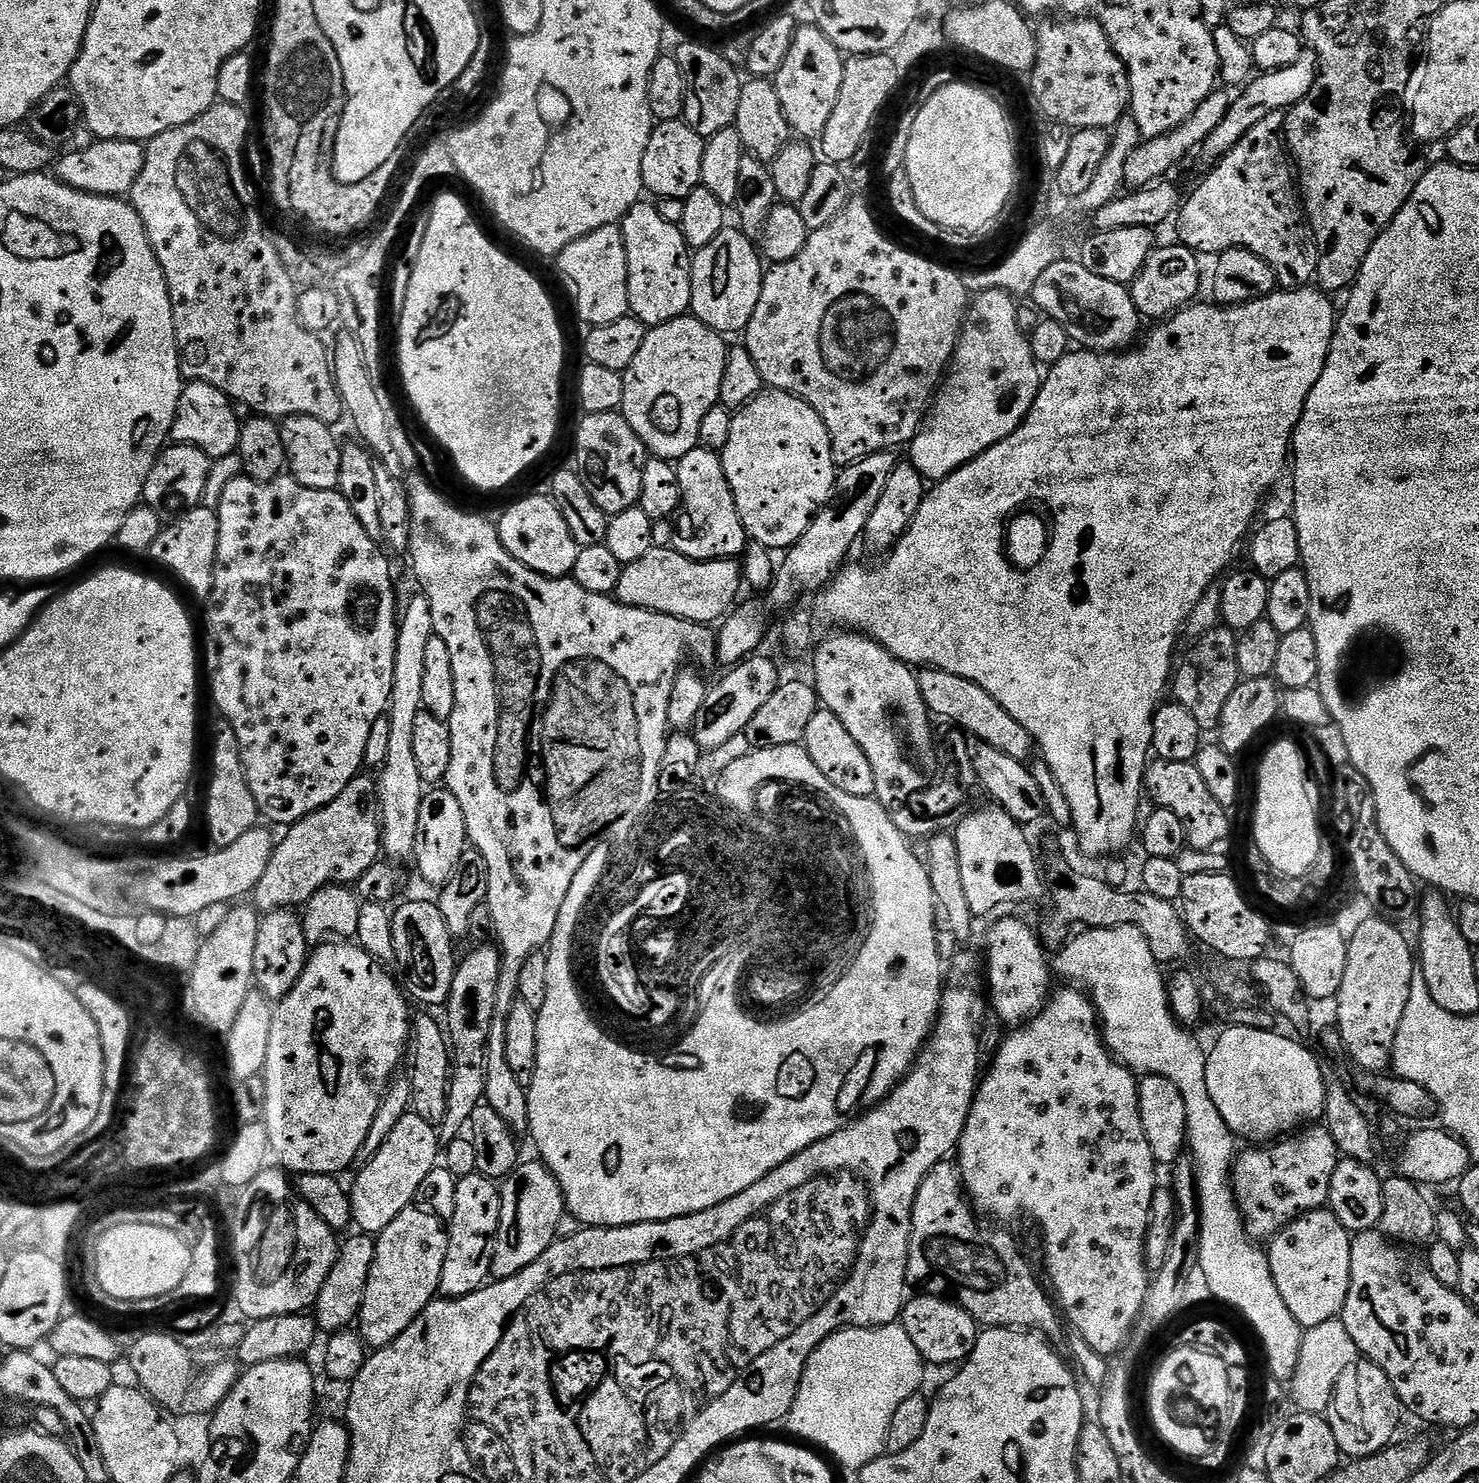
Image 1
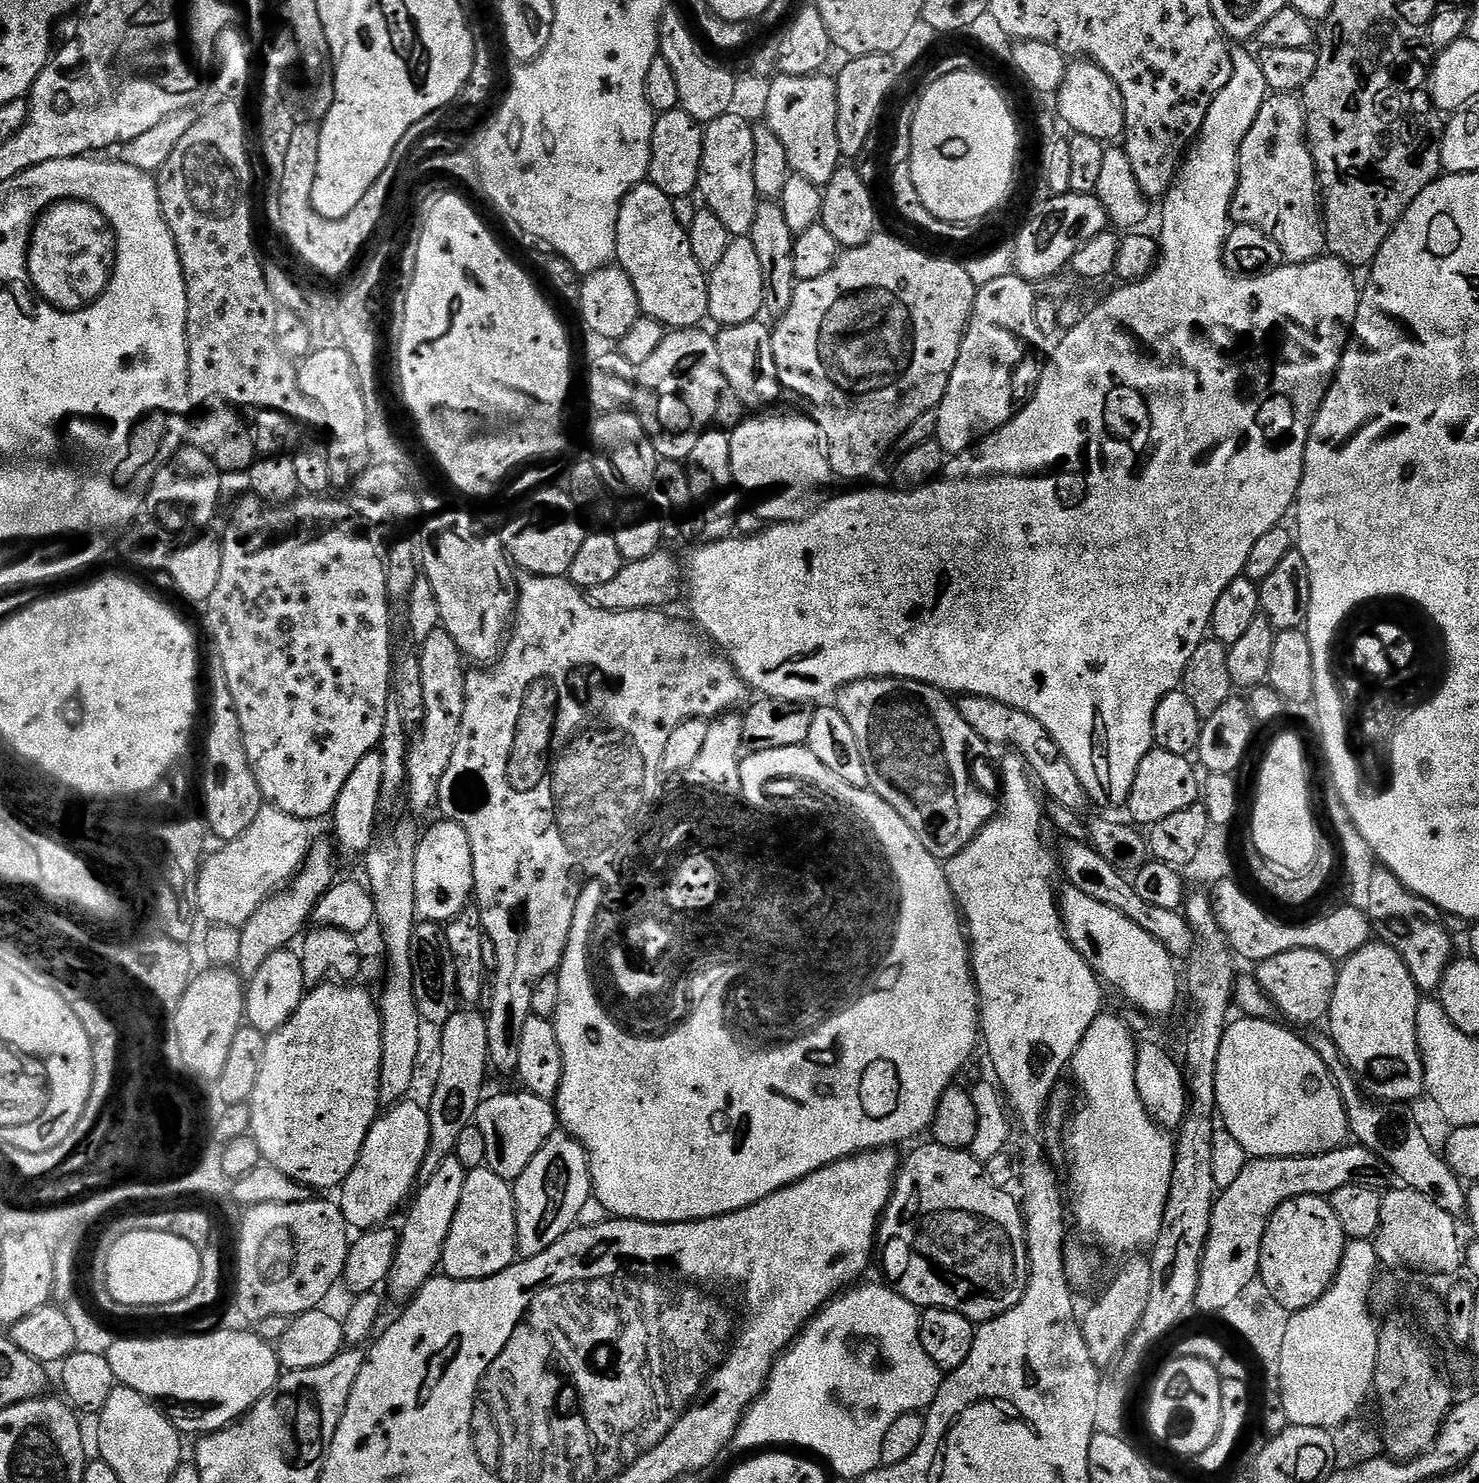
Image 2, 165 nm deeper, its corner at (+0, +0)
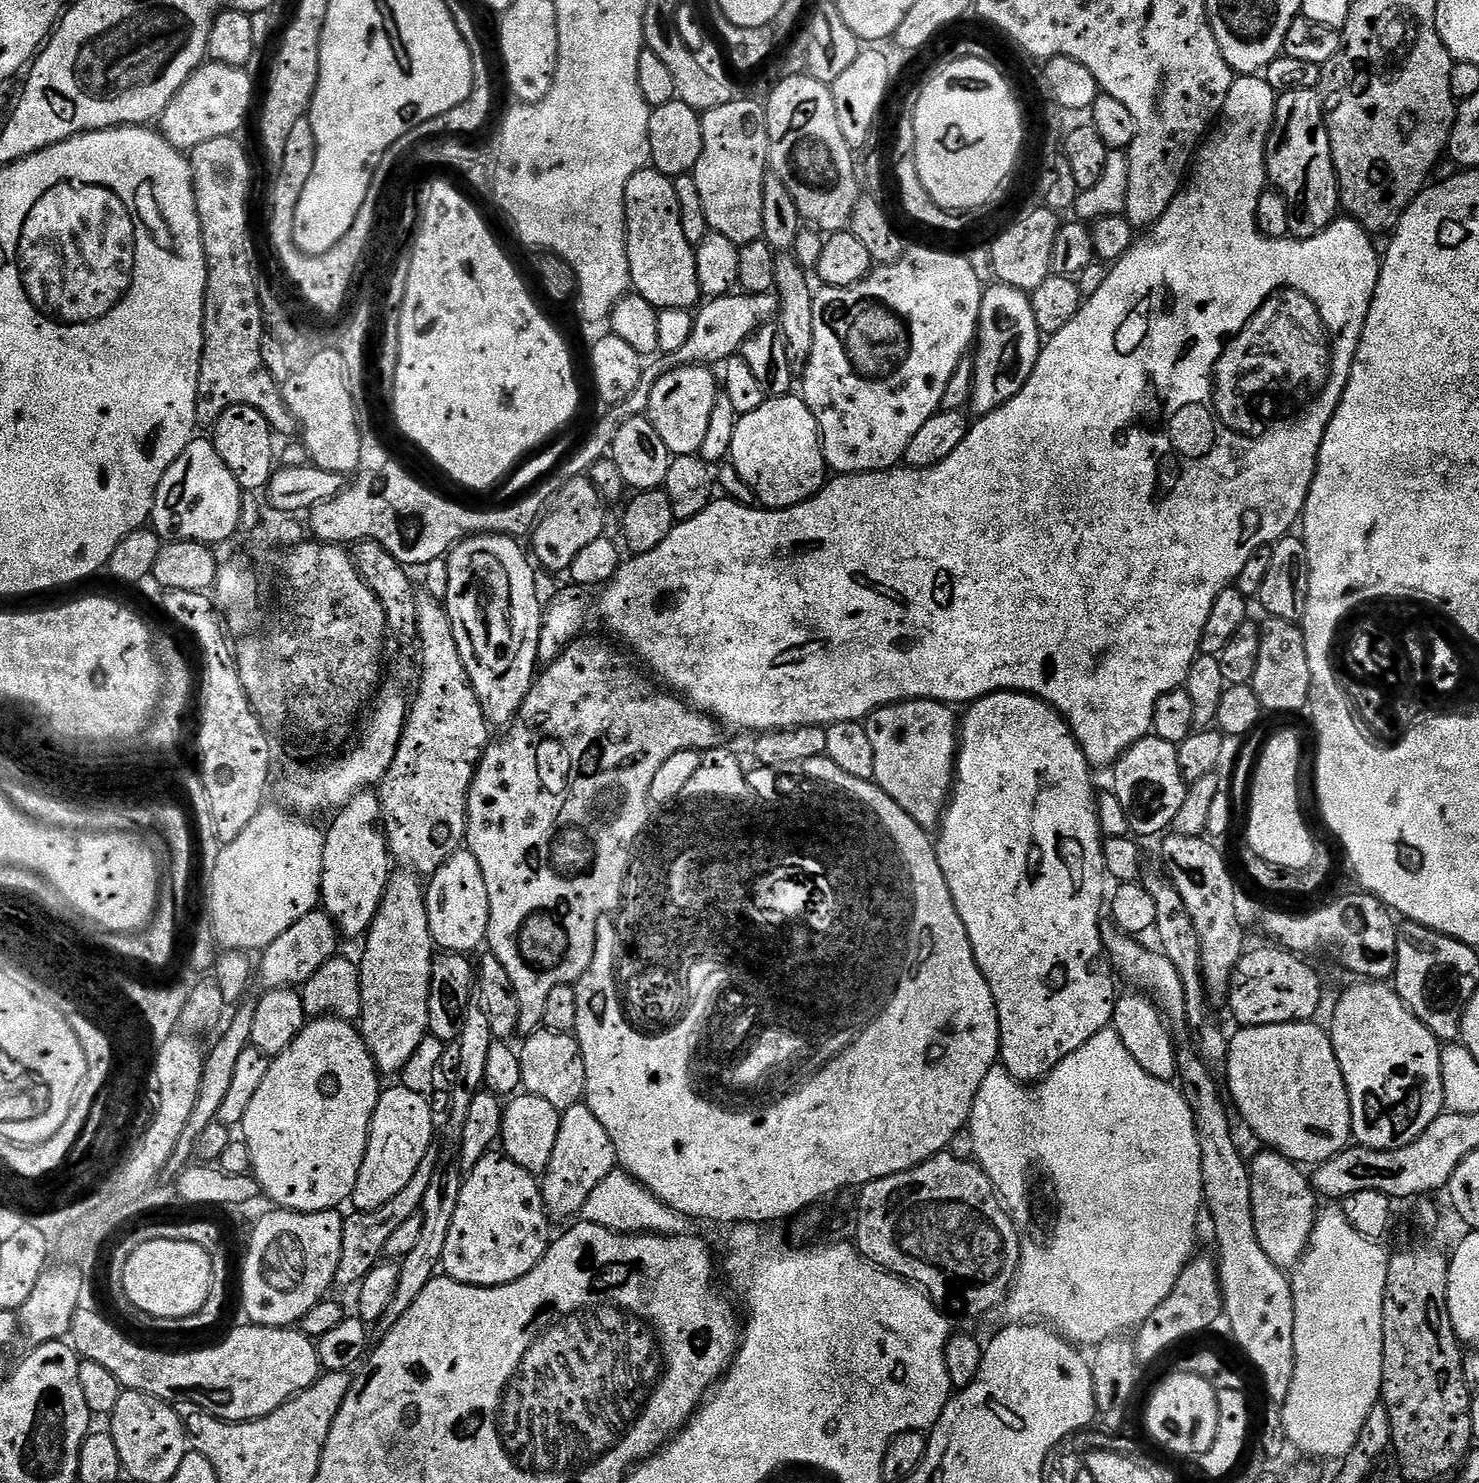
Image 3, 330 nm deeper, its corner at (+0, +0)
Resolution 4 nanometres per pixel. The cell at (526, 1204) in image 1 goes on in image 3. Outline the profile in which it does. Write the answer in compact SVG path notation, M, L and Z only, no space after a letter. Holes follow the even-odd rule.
M581 1102L570 1106L560 1114L558 1126L558 1142L554 1142L554 1154L550 1164L542 1173L542 1191L544 1209L549 1217L564 1220L567 1216L583 1213L586 1198L590 1198L590 1190L602 1182L611 1172L617 1171L616 1151L606 1134L606 1126L594 1118L588 1105Z

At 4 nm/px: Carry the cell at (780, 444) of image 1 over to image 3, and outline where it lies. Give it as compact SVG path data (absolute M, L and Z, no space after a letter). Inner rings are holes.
M796 394L765 399L758 410L750 410L750 414L737 419L730 463L742 474L742 482L750 486L753 497L766 508L801 504L826 483L818 422Z

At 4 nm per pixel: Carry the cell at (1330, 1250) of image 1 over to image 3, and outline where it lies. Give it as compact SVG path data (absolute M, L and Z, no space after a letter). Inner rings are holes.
M1260 1150L1253 1160L1250 1160L1250 1198L1252 1199L1252 1213L1254 1214L1254 1234L1258 1234L1258 1242L1270 1258L1279 1268L1285 1270L1295 1269L1308 1247L1312 1231L1316 1225L1318 1215L1318 1193L1312 1186L1309 1173L1301 1165L1295 1164L1293 1160L1287 1160L1281 1152L1271 1150Z

